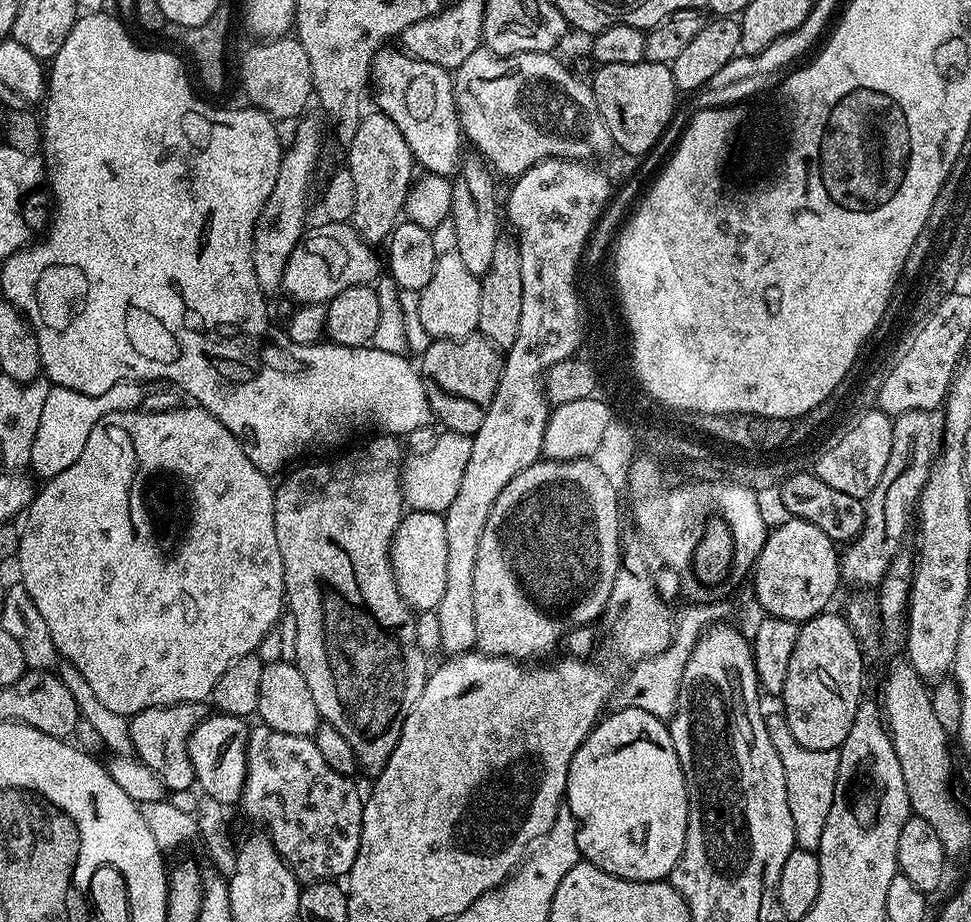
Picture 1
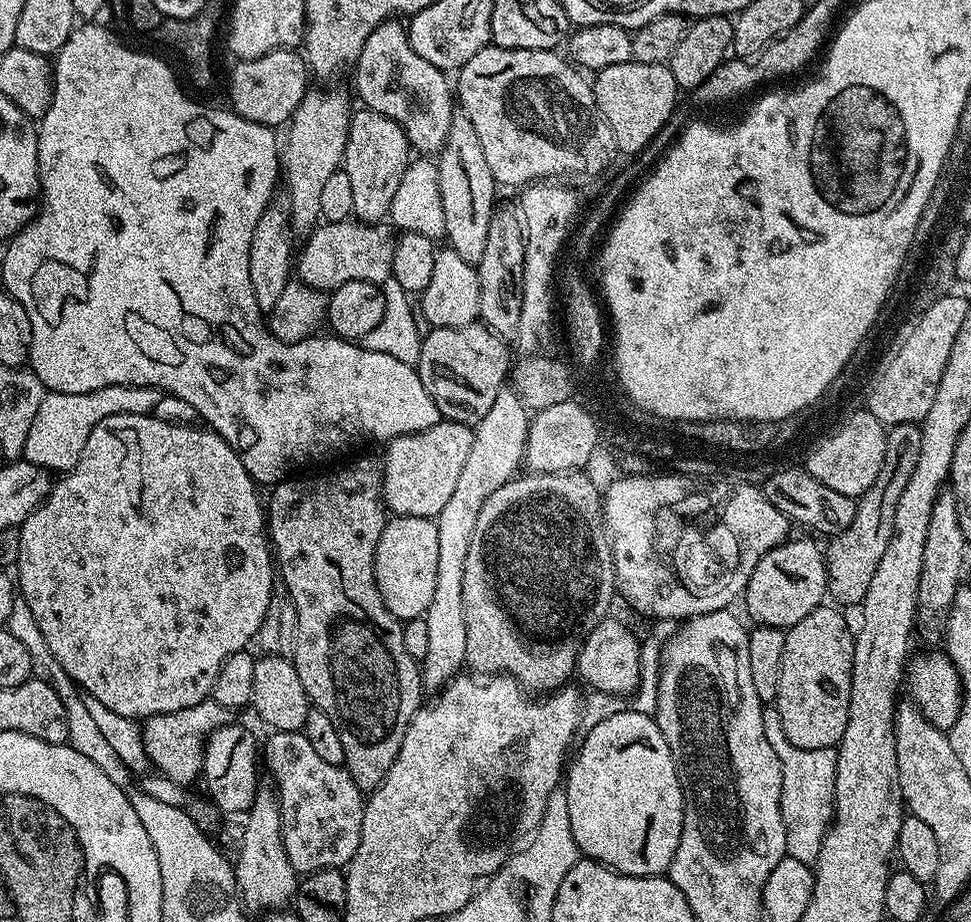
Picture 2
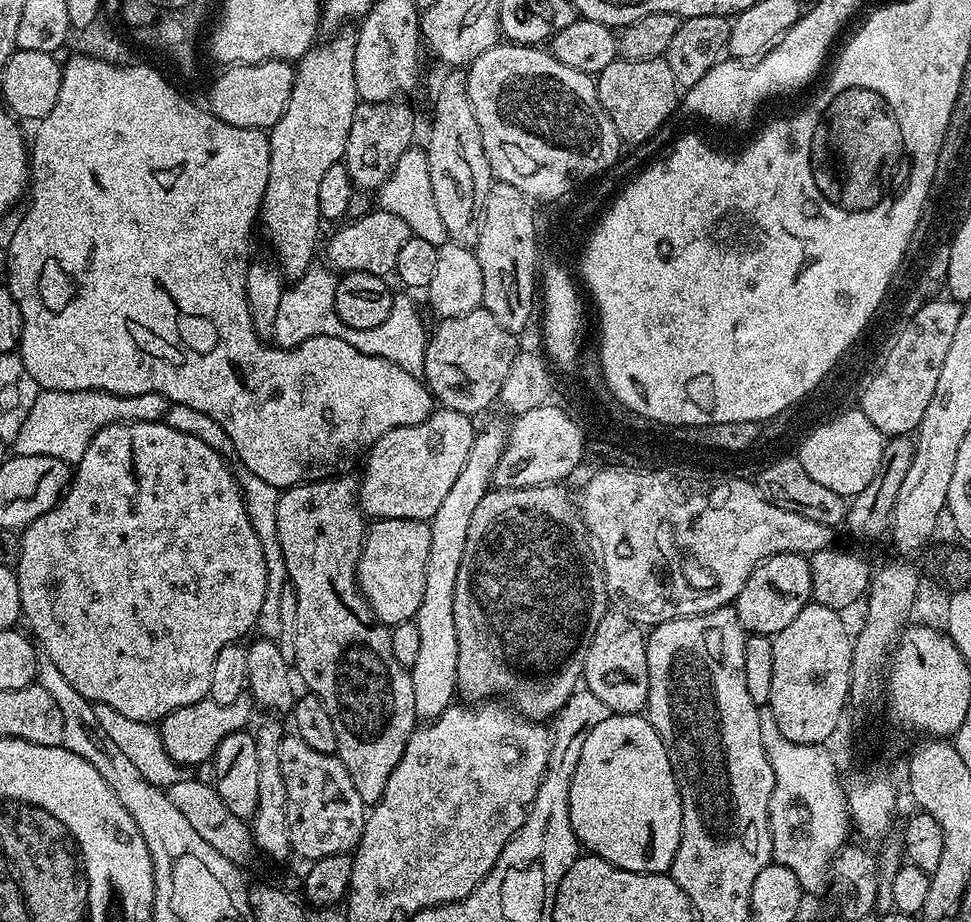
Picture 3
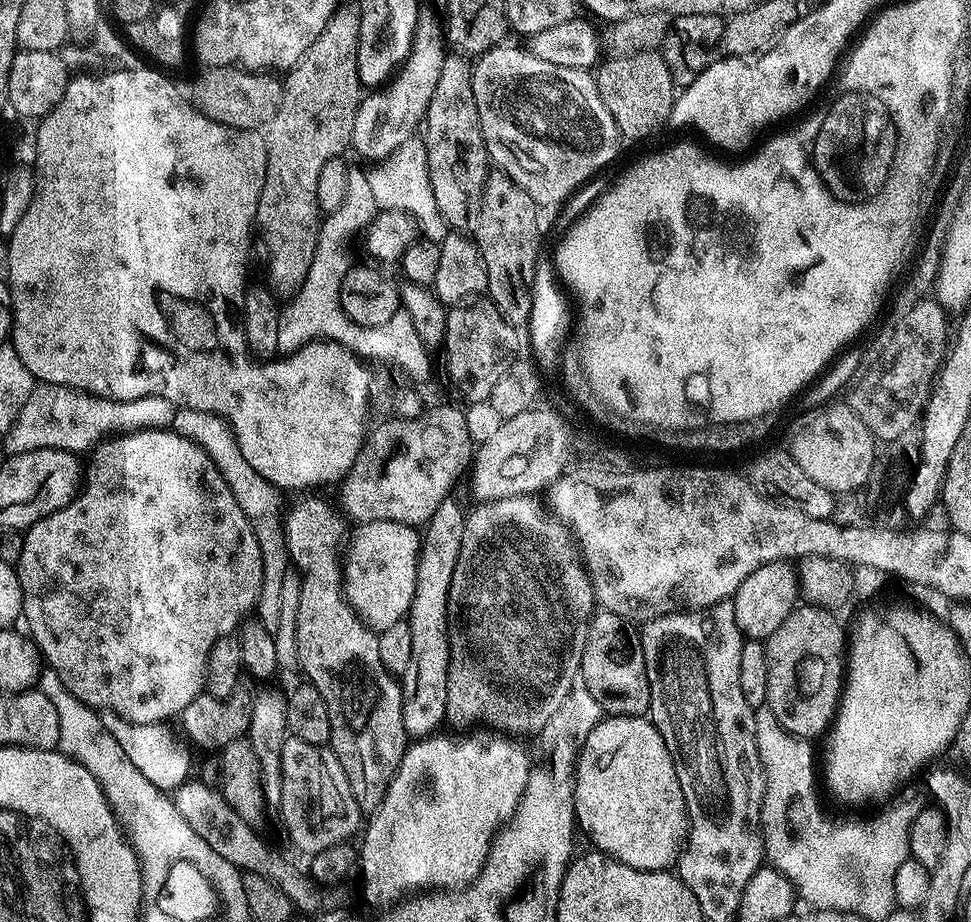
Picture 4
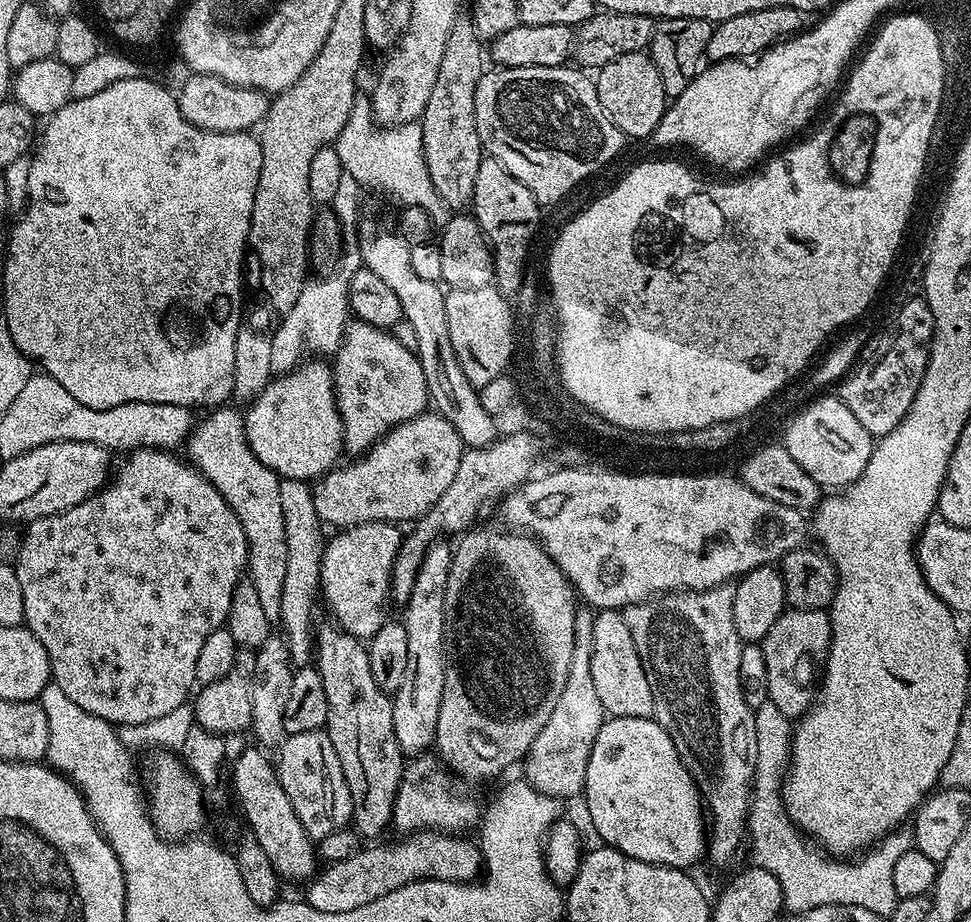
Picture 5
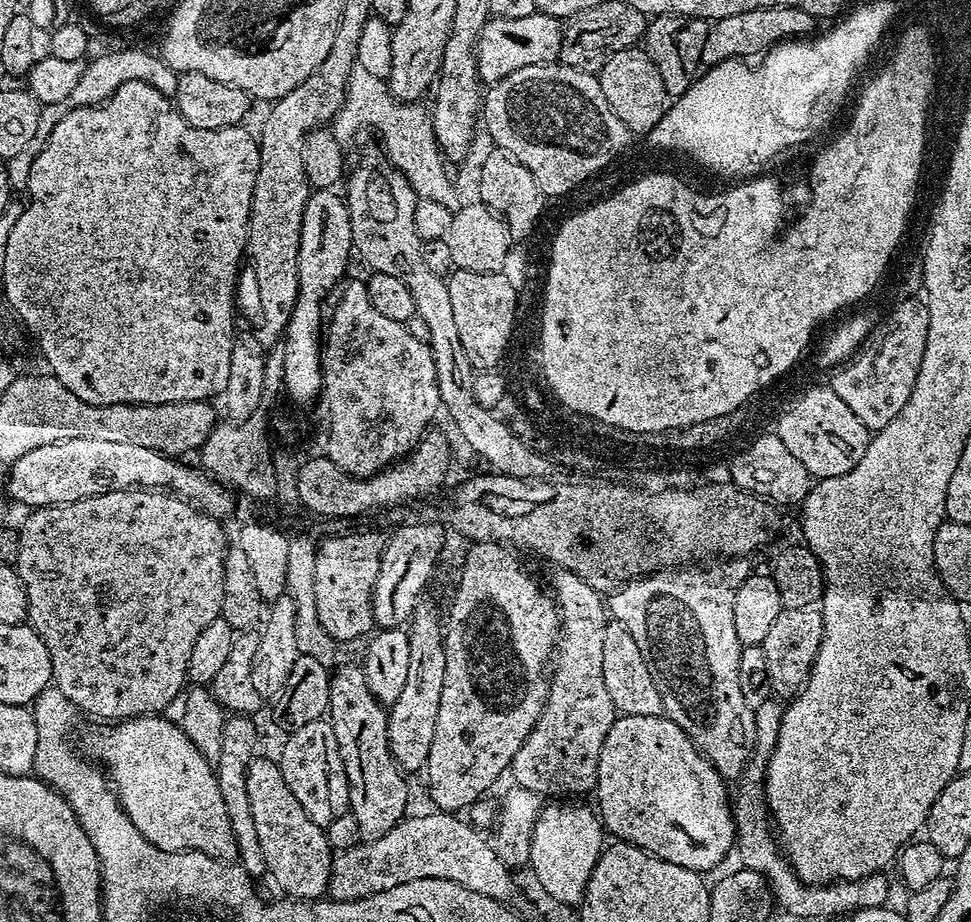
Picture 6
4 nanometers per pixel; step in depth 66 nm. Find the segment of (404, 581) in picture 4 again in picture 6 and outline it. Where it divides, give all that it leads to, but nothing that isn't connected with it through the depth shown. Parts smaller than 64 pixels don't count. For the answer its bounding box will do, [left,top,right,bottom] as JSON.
[314,532,382,642]

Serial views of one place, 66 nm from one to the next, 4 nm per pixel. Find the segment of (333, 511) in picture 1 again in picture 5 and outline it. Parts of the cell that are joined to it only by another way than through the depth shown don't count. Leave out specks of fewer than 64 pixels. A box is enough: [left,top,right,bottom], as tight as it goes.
[314,626,406,837]

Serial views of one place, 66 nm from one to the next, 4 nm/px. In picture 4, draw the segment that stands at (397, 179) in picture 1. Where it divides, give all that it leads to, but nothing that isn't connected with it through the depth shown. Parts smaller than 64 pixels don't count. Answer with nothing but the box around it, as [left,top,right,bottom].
[351,7,445,158]

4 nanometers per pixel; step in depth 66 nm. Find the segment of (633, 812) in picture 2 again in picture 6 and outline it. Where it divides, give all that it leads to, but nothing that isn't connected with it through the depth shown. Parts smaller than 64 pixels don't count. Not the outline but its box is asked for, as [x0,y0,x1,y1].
[594,714,736,874]

